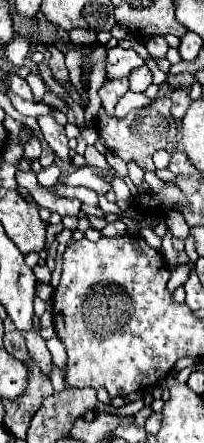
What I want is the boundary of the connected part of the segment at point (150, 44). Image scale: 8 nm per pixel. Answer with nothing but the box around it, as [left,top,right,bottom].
[146,36,168,60]

